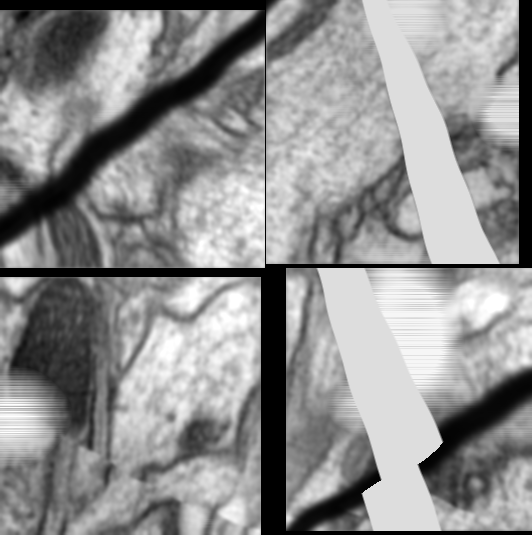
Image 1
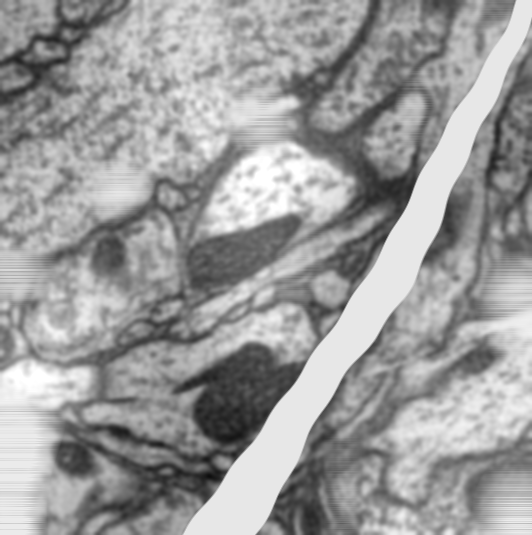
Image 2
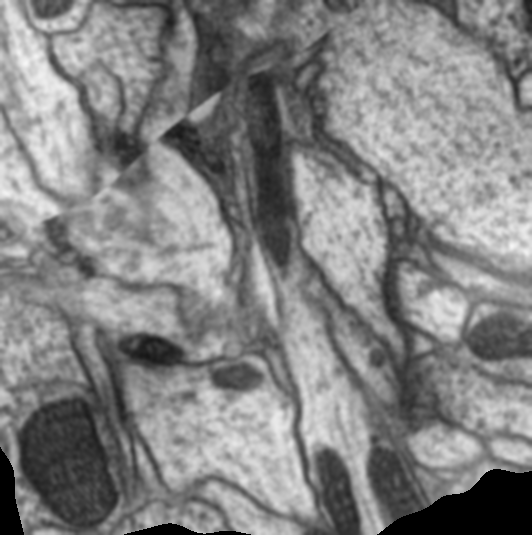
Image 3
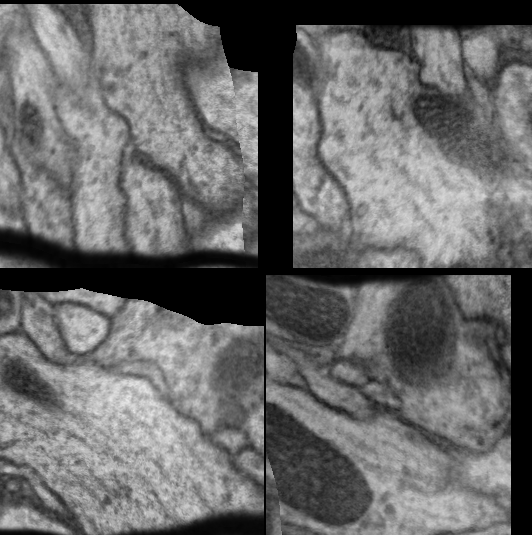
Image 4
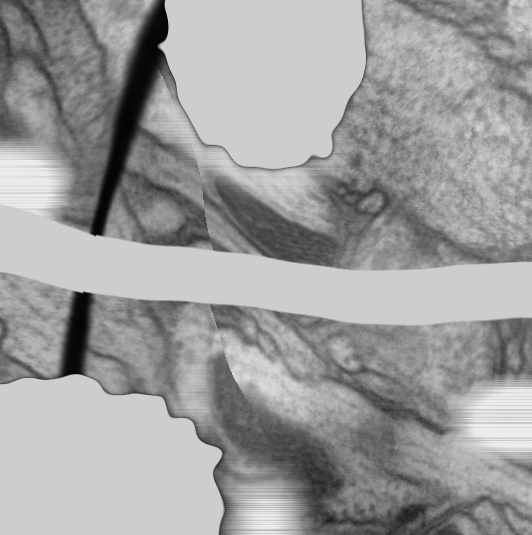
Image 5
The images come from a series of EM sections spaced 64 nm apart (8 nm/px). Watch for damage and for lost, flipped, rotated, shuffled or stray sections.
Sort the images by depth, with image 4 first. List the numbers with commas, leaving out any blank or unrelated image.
4, 2, 5, 1, 3

